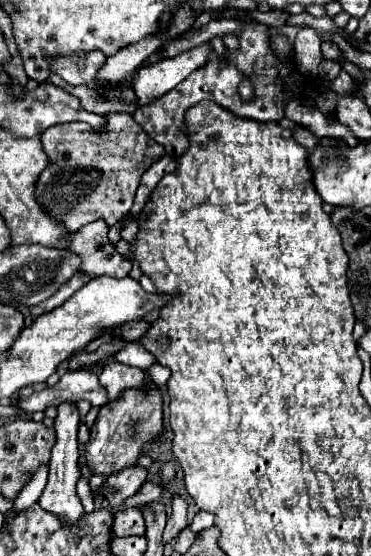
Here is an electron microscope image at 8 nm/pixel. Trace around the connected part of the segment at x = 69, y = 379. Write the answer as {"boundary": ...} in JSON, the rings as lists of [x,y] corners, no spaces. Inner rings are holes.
{"boundary":[[[75,369],[67,371],[57,385],[45,387],[39,393],[33,393],[27,399],[19,399],[17,405],[27,413],[45,411],[49,405],[61,405],[63,401],[81,401],[87,399],[91,405],[101,407],[107,403],[107,391],[99,385],[97,373],[93,369]]]}

